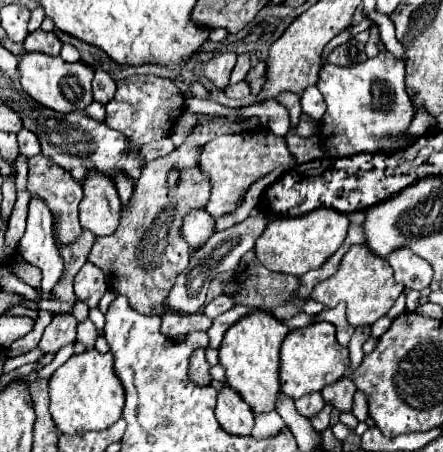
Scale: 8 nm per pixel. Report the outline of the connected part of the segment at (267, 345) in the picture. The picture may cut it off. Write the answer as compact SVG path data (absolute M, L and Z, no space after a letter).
M255 310L251 316L243 316L235 328L225 332L219 346L219 364L227 372L227 384L241 394L241 398L253 408L253 412L269 412L275 408L275 398L281 392L279 386L279 346L289 334L289 328L273 318L265 310Z

